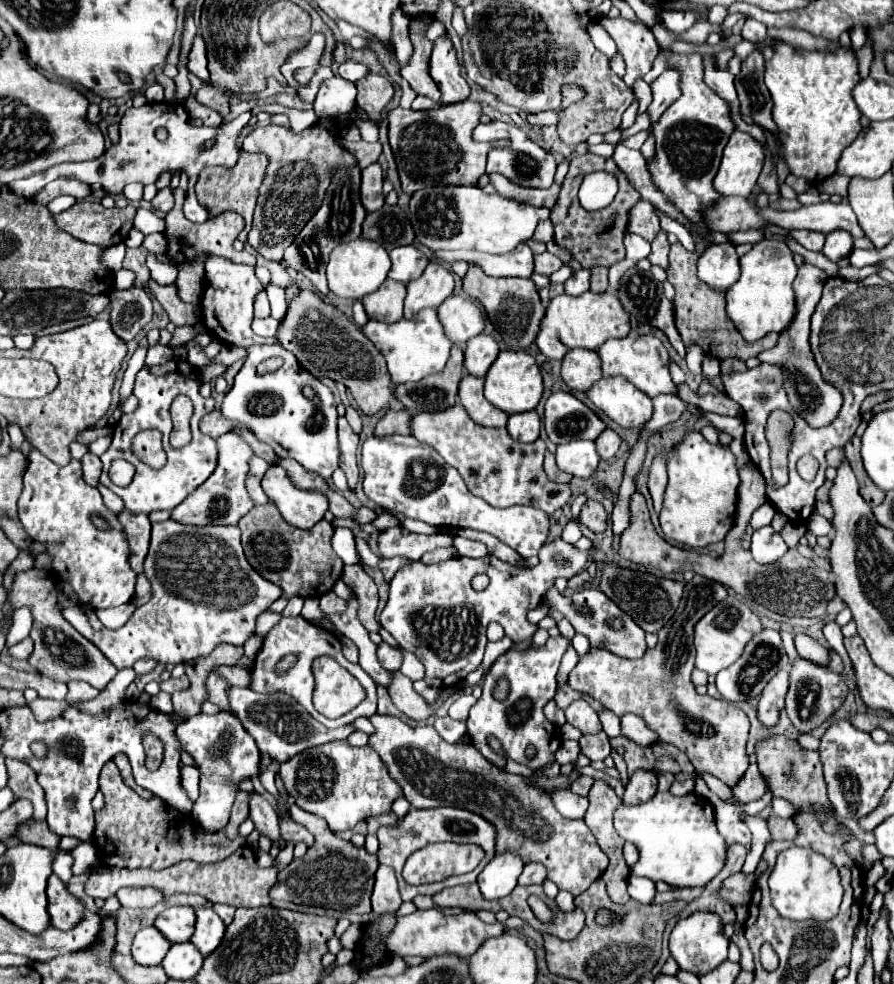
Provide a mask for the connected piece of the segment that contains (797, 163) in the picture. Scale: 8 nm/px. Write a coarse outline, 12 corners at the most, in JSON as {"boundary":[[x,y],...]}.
{"boundary":[[785,42],[765,68],[791,174],[837,172],[861,132],[853,50]]}

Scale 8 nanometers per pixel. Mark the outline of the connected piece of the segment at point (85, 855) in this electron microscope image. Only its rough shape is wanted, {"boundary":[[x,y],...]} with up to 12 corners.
{"boundary":[[95,844],[73,850],[73,874],[83,874],[97,860]]}

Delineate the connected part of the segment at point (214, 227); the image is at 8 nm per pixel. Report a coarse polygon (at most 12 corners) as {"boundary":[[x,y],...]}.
{"boundary":[[173,190],[165,216],[167,254],[175,264],[225,256],[255,264],[233,248],[245,222],[235,212],[195,224],[183,216],[185,192]]}

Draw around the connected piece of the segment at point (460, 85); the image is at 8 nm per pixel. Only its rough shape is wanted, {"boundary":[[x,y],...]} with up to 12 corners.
{"boundary":[[447,34],[433,42],[429,74],[441,102],[469,98],[457,50]]}

